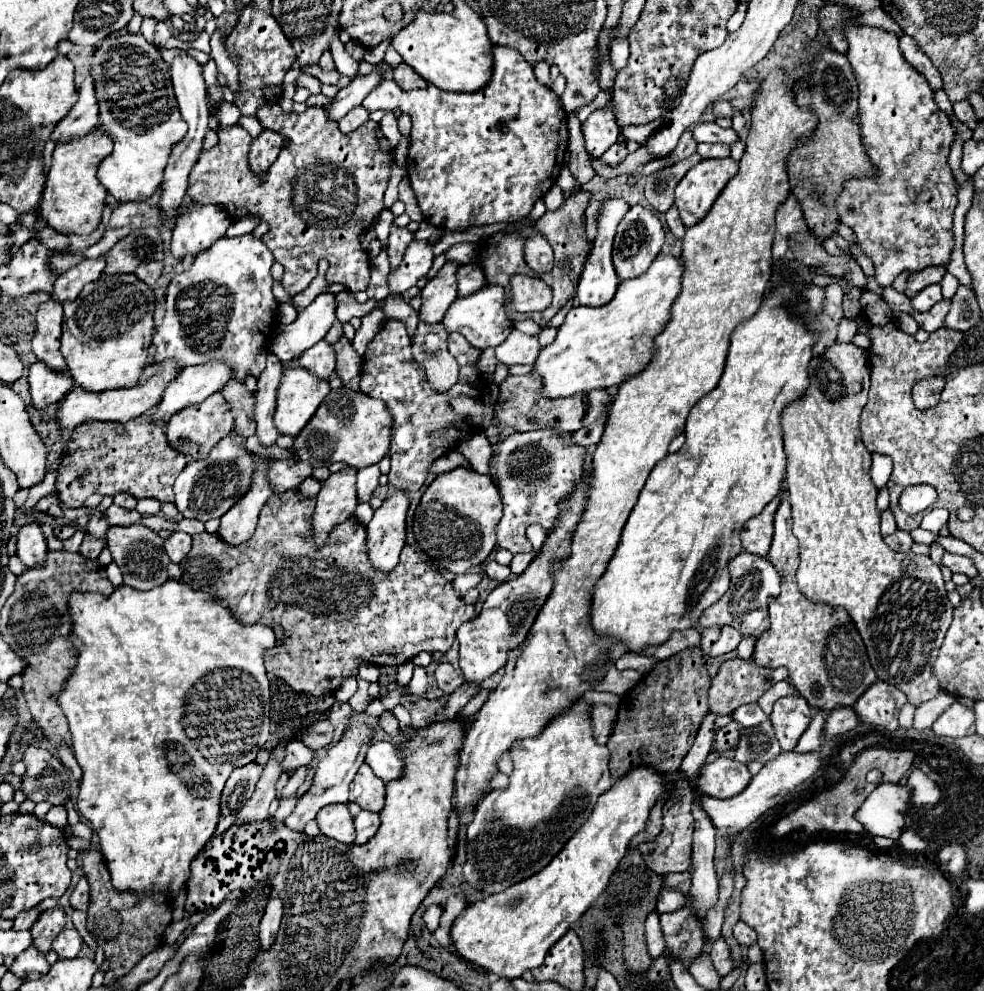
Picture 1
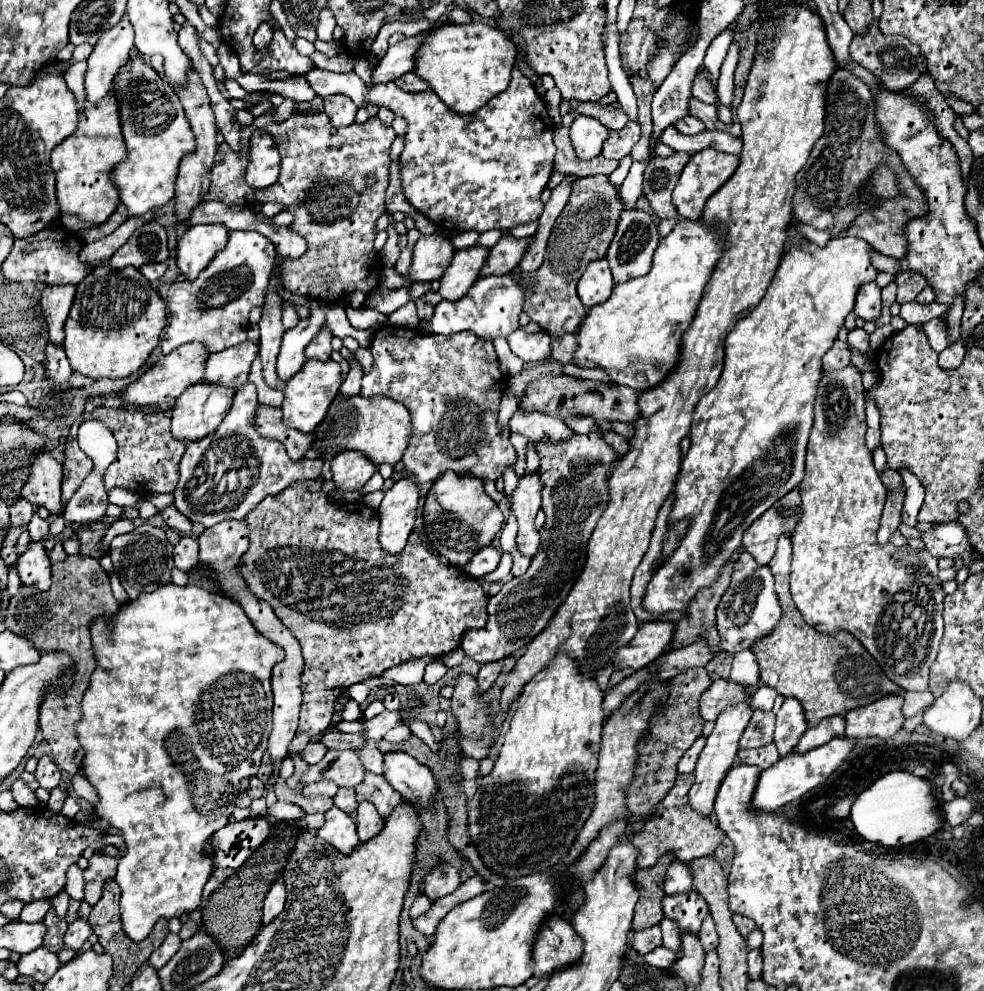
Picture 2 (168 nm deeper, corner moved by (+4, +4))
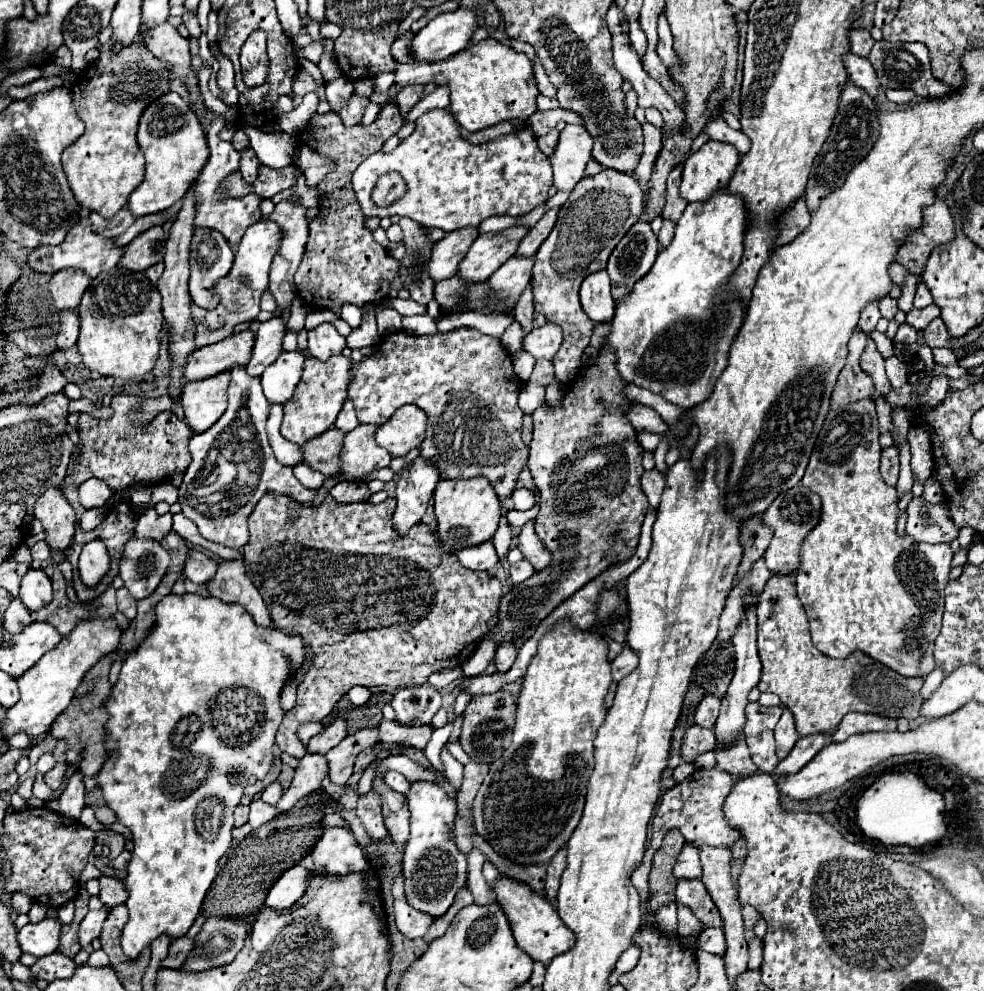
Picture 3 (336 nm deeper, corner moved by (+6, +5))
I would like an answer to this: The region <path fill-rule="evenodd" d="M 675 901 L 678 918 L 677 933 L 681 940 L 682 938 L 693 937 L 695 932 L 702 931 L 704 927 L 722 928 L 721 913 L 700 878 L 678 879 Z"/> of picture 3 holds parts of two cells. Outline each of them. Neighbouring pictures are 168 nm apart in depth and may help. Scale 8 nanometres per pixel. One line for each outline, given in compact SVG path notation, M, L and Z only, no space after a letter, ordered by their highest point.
M700 878L678 879L675 901L688 906L703 927L722 928L721 913Z
M677 903L676 912L678 918L677 933L681 940L682 938L693 937L695 932L704 929L703 924L699 922L688 906Z

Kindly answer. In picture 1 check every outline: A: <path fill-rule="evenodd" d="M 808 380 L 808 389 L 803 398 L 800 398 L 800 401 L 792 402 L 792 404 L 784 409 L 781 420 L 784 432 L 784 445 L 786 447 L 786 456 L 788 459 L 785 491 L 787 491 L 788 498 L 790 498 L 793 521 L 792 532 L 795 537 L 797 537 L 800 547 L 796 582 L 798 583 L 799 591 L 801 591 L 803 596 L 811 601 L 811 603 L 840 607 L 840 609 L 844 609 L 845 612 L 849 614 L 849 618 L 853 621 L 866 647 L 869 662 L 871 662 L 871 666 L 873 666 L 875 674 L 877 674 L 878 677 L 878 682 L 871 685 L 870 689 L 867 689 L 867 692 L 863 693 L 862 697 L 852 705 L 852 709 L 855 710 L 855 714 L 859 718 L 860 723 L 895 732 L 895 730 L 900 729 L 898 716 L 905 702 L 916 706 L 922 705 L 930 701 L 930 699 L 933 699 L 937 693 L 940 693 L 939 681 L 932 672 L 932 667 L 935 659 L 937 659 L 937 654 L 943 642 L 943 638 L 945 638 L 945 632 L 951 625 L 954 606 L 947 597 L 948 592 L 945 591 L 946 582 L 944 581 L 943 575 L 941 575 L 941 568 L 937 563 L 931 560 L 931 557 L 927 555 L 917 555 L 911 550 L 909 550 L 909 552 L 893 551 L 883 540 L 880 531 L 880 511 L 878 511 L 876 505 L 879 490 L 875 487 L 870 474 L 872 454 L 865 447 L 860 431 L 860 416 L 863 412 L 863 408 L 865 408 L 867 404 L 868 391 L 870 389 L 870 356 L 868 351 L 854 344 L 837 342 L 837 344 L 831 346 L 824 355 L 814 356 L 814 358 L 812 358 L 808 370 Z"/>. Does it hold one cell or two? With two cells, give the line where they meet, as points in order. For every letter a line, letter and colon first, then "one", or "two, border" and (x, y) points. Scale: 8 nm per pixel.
A: two, border (878, 680), (883, 680), (896, 686), (904, 694), (907, 701)

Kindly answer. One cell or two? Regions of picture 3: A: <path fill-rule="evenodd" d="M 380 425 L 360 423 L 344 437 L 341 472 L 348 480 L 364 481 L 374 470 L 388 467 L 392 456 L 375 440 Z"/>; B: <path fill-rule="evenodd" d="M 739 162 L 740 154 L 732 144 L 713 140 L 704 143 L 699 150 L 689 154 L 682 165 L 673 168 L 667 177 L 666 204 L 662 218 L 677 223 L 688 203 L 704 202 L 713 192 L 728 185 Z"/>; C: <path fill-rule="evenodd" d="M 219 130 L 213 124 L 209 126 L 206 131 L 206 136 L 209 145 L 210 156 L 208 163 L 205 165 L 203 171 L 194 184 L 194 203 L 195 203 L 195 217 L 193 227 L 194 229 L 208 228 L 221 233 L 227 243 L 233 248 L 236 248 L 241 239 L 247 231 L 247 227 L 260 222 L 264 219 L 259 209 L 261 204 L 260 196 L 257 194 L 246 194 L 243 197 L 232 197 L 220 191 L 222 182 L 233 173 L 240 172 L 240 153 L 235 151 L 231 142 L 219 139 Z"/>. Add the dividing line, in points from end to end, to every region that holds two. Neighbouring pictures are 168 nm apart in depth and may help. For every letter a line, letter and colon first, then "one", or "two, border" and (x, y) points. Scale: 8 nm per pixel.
A: one
B: two, border (682, 165), (678, 192), (687, 203)
C: one

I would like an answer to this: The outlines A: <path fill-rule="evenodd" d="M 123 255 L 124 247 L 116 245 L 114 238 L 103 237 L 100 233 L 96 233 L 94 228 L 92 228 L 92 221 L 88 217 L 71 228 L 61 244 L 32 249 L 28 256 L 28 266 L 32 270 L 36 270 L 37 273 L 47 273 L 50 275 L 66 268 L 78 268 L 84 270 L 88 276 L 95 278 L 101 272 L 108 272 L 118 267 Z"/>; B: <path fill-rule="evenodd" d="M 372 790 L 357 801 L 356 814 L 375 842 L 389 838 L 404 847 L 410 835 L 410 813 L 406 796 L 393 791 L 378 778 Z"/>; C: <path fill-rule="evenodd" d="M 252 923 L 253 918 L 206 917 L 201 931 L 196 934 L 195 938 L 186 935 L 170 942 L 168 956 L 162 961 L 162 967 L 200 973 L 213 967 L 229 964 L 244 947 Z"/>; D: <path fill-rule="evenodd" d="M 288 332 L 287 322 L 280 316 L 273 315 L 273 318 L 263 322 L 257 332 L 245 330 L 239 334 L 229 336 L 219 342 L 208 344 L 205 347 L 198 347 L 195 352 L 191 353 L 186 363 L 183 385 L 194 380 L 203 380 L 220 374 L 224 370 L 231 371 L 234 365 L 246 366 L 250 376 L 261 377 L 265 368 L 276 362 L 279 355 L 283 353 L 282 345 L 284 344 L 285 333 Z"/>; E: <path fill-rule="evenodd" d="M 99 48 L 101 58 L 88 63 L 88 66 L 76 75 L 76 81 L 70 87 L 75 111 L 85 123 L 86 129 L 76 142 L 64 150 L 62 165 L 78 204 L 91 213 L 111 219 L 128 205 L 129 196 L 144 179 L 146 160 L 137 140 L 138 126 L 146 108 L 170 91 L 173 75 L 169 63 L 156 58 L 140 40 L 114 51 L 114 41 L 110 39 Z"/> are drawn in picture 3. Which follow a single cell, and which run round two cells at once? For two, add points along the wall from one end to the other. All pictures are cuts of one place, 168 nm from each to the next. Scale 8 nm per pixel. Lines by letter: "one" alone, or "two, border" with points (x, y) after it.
A: one
B: two, border (373, 788), (382, 800), (381, 811), (389, 837)
C: two, border (194, 938), (195, 946), (180, 969)
D: two, border (256, 332), (255, 342), (246, 365)
E: one

